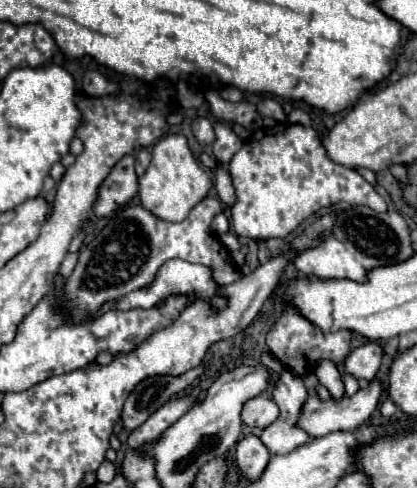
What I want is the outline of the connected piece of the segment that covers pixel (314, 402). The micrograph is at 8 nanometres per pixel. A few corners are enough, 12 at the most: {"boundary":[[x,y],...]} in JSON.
{"boundary":[[315,373],[301,429],[311,437],[361,427],[381,399],[375,379],[353,397],[321,401]]}

